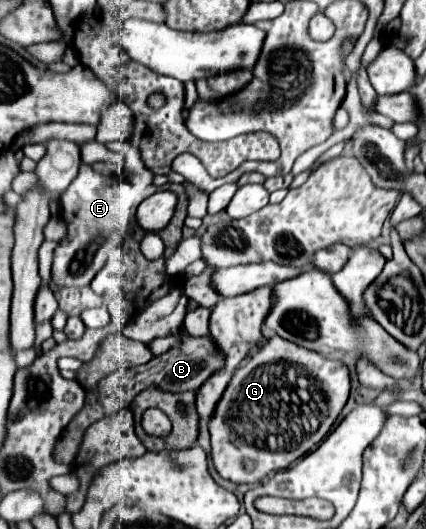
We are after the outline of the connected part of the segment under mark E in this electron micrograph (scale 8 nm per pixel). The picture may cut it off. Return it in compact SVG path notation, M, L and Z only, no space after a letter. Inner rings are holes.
M82 165L80 173L72 181L72 187L62 195L62 217L68 225L68 235L58 243L52 263L52 281L58 287L86 287L94 275L104 267L106 255L114 243L122 245L128 225L130 211L142 199L146 191L134 191L132 179L102 177L90 165ZM140 193L140 195L138 195Z

